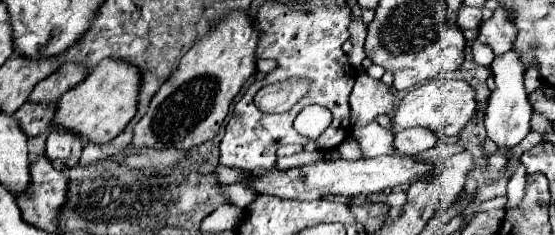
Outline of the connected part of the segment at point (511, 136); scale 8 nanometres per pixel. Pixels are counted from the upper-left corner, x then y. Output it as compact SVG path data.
M508 51L502 57L496 57L490 65L496 81L496 89L490 95L486 115L484 115L484 127L488 137L498 145L498 149L488 157L488 167L486 167L486 181L498 181L500 175L506 169L510 149L516 147L528 133L530 133L530 115L532 115L532 105L526 97L524 89L524 65L520 61L520 55L516 51Z

